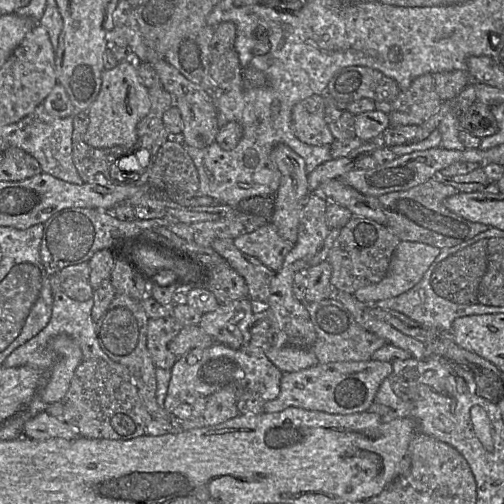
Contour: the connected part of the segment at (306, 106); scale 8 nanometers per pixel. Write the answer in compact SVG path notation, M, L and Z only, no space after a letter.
M314 94L294 105L292 130L302 142L324 146L335 141L325 121L325 95Z

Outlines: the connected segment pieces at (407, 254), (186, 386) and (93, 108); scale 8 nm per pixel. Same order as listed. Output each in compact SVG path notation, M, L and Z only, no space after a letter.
M400 241L382 280L358 289L353 295L360 302L374 305L410 290L422 279L440 250L420 242Z
M214 343L206 349L193 349L188 355L176 360L171 368L163 407L171 413L187 396L208 397L223 388L233 388L240 414L260 414L264 412L266 402L278 397L282 374L267 357L264 346L248 343L239 349L232 349L224 344Z
M123 61L112 69L105 69L97 98L87 110L89 125L85 142L94 148L124 145L133 147L138 141L137 125L150 112L149 88L138 74L137 61Z

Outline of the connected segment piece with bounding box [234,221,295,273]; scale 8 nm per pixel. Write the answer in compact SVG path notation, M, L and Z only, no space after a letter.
M270 221L251 233L238 236L234 244L241 252L257 258L274 273L281 269L285 256L295 245L283 239Z

